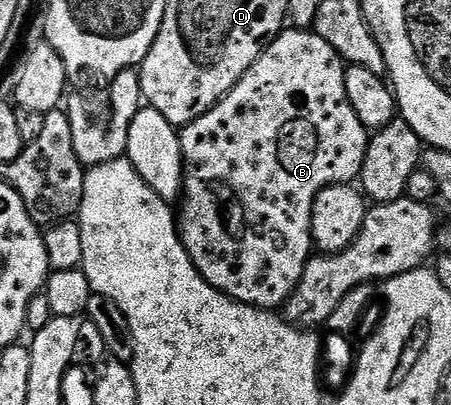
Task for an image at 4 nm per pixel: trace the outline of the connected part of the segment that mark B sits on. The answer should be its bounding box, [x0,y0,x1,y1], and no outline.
[176,29,368,309]

